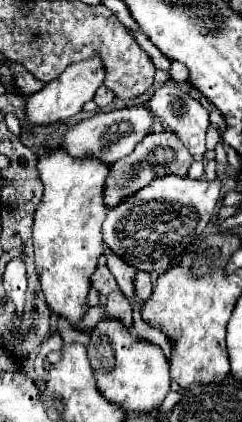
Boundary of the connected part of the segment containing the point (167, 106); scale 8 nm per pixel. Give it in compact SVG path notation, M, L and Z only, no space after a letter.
M169 81L169 83L157 87L153 97L147 101L147 107L169 131L173 131L181 139L181 143L189 149L191 155L195 155L195 157L205 155L205 131L209 127L209 111L199 101L195 101L193 97L187 95L185 85Z

